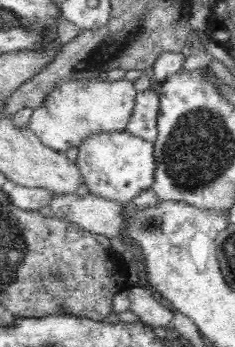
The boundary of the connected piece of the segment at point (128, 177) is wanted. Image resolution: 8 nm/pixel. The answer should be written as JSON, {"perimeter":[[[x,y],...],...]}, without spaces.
{"perimeter":[[[125,131],[95,136],[80,147],[77,160],[91,194],[113,201],[131,202],[141,191],[154,189],[157,160],[154,142]]]}

